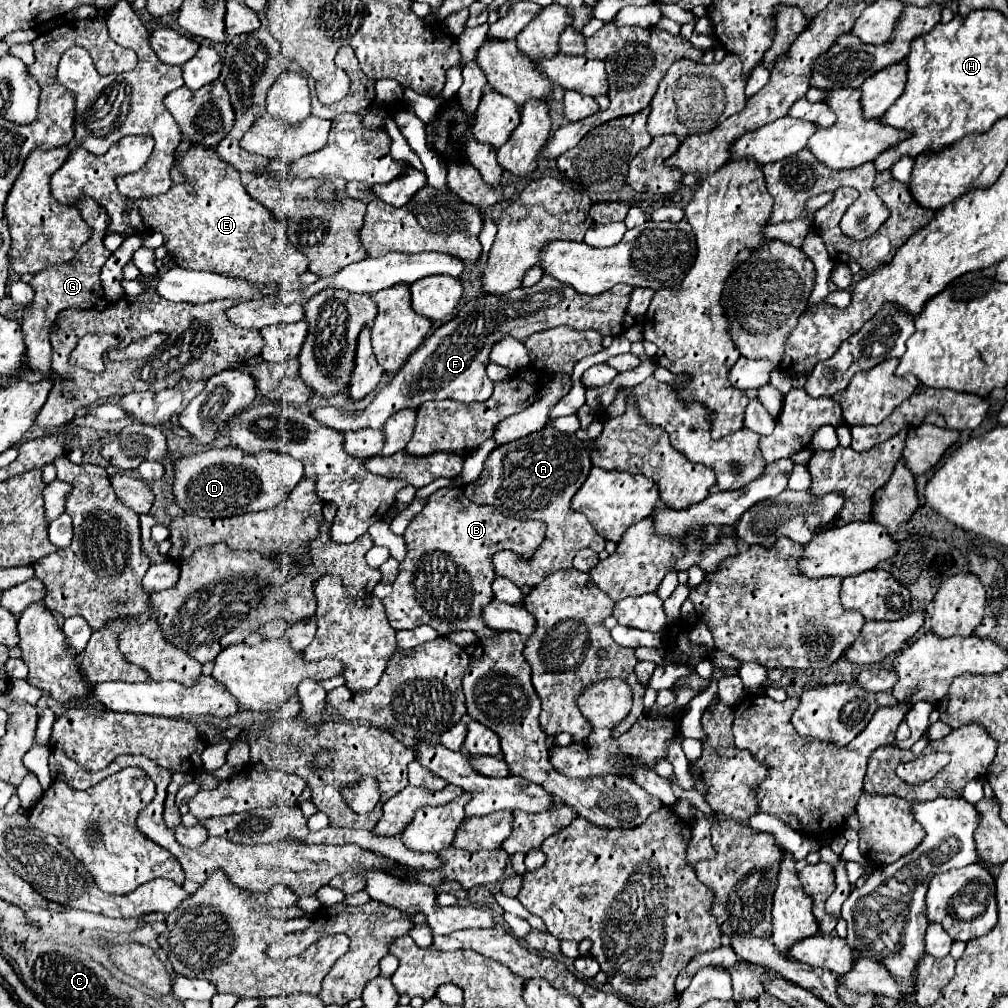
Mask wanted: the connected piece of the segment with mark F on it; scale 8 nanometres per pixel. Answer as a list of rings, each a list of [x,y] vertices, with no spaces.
[[[543,274],[543,278],[531,288],[517,288],[501,296],[481,296],[465,304],[451,322],[435,330],[365,410],[341,412],[335,406],[323,406],[313,410],[311,416],[319,424],[339,432],[349,432],[361,428],[383,428],[385,420],[395,412],[403,408],[419,408],[427,400],[451,398],[461,402],[483,402],[493,392],[485,366],[489,364],[489,348],[495,342],[505,336],[513,336],[523,342],[529,334],[555,328],[559,324],[567,324],[575,330],[597,330],[603,336],[621,336],[635,324],[635,318],[627,312],[631,292],[633,288],[627,284],[617,284],[601,296],[581,296],[579,292],[573,292],[569,284],[561,284],[559,280],[553,280],[553,276]]]

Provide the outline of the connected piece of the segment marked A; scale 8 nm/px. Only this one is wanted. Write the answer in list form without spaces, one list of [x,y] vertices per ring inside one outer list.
[[[543,428],[525,438],[513,440],[495,448],[483,466],[477,480],[469,482],[463,492],[477,504],[491,504],[513,518],[543,520],[547,524],[547,536],[531,558],[519,558],[504,550],[493,554],[493,566],[497,576],[513,580],[517,586],[537,586],[549,574],[573,568],[573,558],[581,548],[601,552],[605,538],[601,538],[583,514],[569,510],[569,502],[579,486],[585,482],[591,470],[591,458],[587,446],[575,438],[575,434],[563,434],[553,428]]]

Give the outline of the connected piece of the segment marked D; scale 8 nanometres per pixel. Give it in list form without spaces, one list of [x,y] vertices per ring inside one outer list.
[[[237,448],[205,450],[187,458],[171,460],[175,470],[175,502],[201,518],[227,518],[245,512],[261,512],[281,504],[303,480],[303,464],[283,452],[243,454]]]

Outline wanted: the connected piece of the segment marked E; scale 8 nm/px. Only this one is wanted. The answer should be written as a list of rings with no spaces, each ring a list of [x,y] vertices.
[[[187,140],[177,146],[175,160],[177,164],[181,164],[185,180],[181,184],[173,184],[161,196],[149,196],[149,200],[133,200],[133,204],[137,204],[145,230],[163,234],[165,248],[177,262],[177,266],[185,270],[209,270],[225,276],[239,276],[249,282],[261,282],[265,284],[265,292],[269,294],[275,288],[303,288],[299,276],[307,270],[307,258],[287,242],[285,226],[247,194],[239,172],[231,168],[231,164],[225,164],[225,160],[217,156],[215,148],[201,148],[201,144],[189,144]]]

